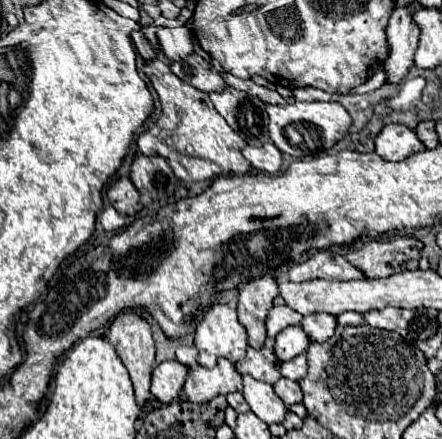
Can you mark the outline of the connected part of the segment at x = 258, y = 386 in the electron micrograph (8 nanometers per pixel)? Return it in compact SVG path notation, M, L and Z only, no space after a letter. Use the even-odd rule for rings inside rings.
M243 374L243 396L247 404L251 406L251 412L255 412L263 422L283 422L287 406L285 402L275 394L273 386L261 380L255 380L249 374Z

